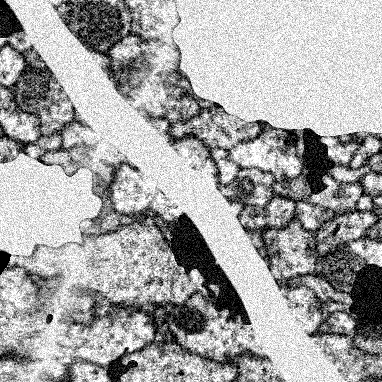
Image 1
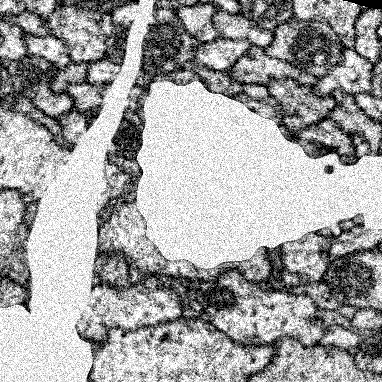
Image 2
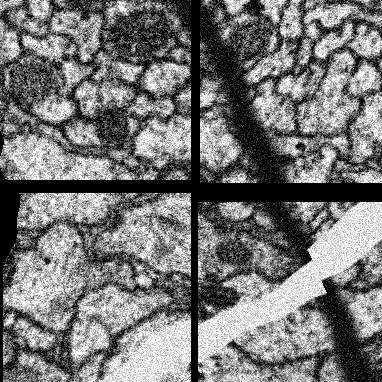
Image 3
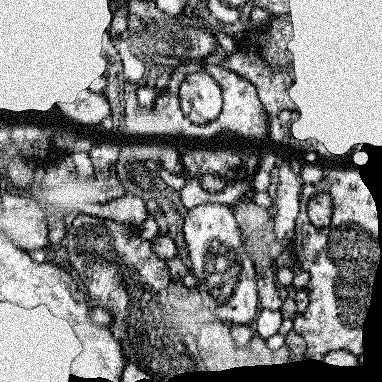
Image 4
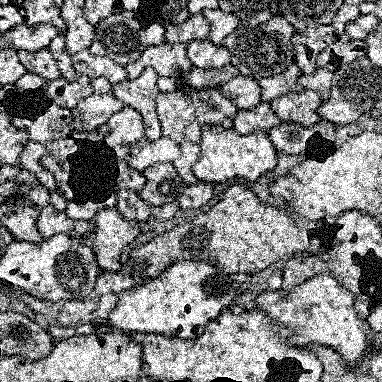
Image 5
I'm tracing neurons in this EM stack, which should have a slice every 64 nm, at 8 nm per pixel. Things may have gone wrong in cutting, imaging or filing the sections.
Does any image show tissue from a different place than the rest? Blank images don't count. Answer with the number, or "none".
4

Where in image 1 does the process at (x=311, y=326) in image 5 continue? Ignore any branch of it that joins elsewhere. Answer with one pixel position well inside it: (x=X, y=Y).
(x=124, y=331)

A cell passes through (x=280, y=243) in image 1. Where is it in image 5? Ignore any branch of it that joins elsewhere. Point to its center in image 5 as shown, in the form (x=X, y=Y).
(x=110, y=233)

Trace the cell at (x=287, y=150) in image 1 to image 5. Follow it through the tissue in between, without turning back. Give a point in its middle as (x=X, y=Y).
(x=142, y=155)

